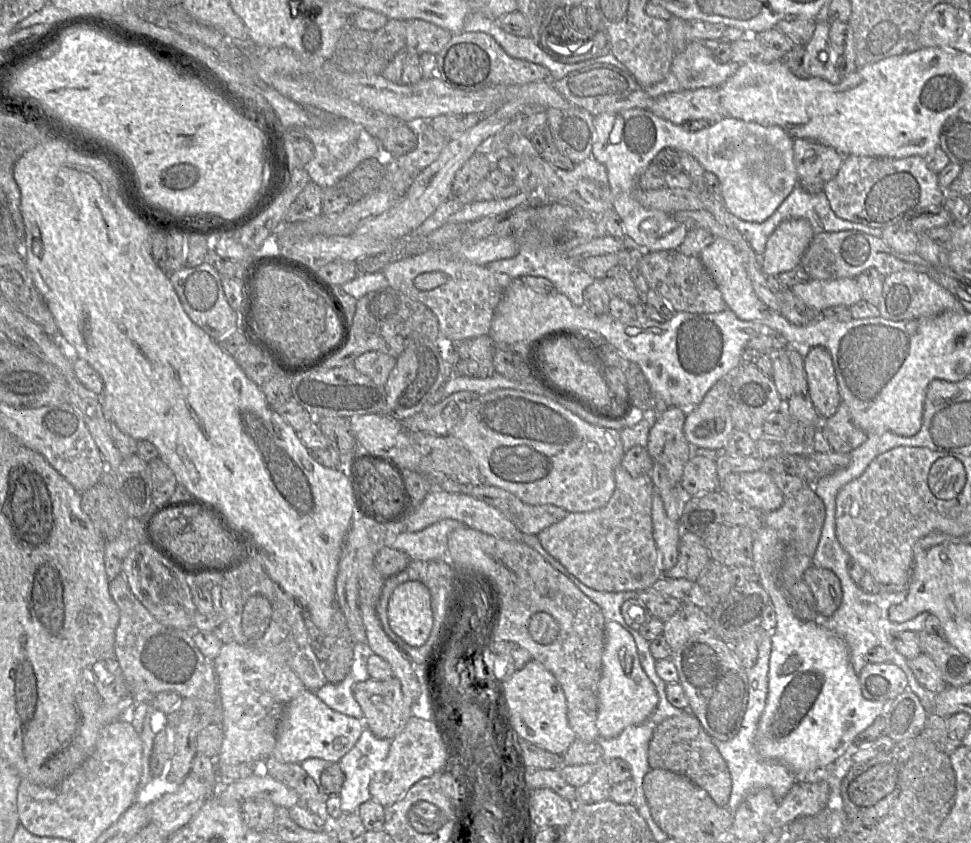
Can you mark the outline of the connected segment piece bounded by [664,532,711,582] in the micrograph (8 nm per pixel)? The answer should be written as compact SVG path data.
M681 533L676 564L664 576L670 579L697 579L709 564L711 558L702 539L692 533Z

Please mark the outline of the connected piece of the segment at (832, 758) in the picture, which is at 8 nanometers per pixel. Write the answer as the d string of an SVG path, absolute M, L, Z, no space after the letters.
M764 526L754 534L752 568L755 579L769 595L777 618L776 627L771 633L768 695L759 720L755 745L763 758L786 765L796 777L801 772L816 771L844 757L853 748L856 736L883 714L887 702L871 701L862 695L859 675L850 662L848 647L839 637L821 623L804 622L794 615L788 595L780 588L779 570L783 555L783 542L773 528Z

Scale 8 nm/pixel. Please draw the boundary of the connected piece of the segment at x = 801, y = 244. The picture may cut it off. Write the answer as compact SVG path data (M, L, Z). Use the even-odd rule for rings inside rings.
M807 219L783 221L769 237L760 258L762 272L766 276L778 276L800 264L801 258L814 237Z

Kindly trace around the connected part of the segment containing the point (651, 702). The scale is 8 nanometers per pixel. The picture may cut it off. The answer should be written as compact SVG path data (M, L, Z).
M614 621L605 623L605 646L598 683L596 727L603 738L614 738L626 727L644 722L655 710L658 695L654 684L643 670L632 635Z

